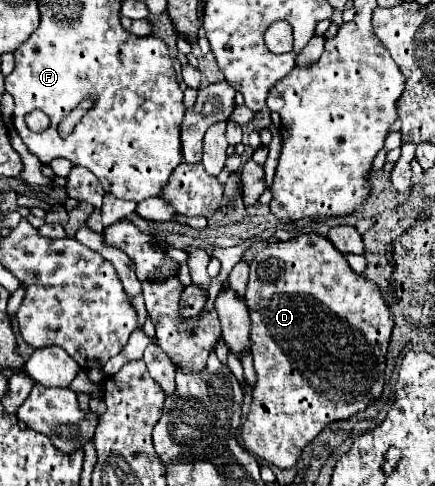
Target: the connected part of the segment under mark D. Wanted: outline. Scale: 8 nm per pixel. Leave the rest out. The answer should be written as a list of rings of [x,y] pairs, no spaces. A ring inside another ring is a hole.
[[[300,234],[292,240],[270,244],[250,262],[246,304],[252,316],[252,356],[258,374],[250,412],[242,424],[248,452],[276,468],[292,468],[302,450],[332,422],[348,420],[382,396],[384,368],[394,316],[380,288],[358,276],[320,234]]]

